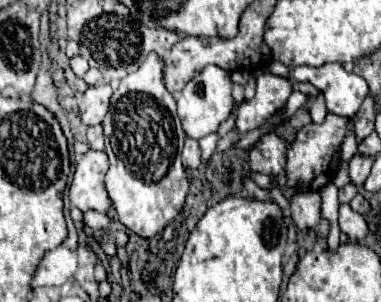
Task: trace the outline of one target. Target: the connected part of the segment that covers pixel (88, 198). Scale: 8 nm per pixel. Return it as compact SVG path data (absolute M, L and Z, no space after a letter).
M89 150L75 168L75 176L69 188L71 204L79 210L109 212L111 200L105 190L105 174L109 170L109 158L105 152Z

